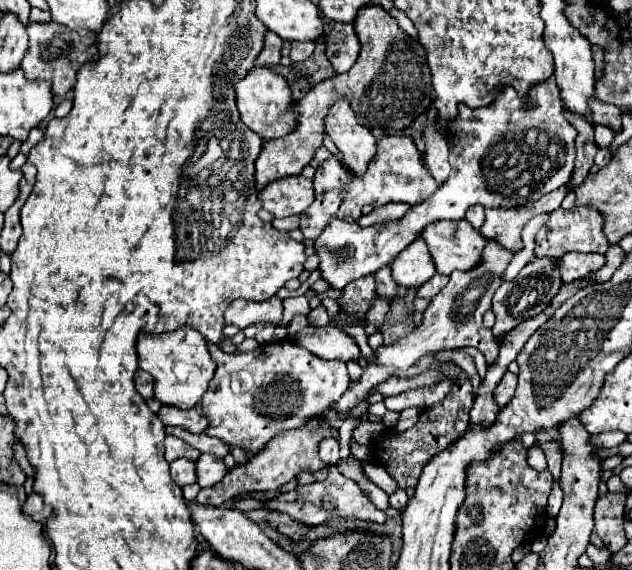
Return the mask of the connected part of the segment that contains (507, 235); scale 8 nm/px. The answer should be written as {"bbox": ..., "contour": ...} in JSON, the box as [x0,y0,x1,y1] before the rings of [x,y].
{"bbox":[480,183,570,251],"contour":[[[570,183],[562,185],[560,189],[556,189],[552,193],[546,193],[538,201],[530,201],[528,205],[510,207],[510,209],[500,209],[500,207],[486,209],[486,221],[480,227],[480,233],[486,239],[496,239],[506,249],[512,249],[512,251],[522,249],[520,233],[522,233],[522,227],[526,225],[526,221],[538,213],[558,209],[562,199],[566,197],[568,189],[570,189]]]}

